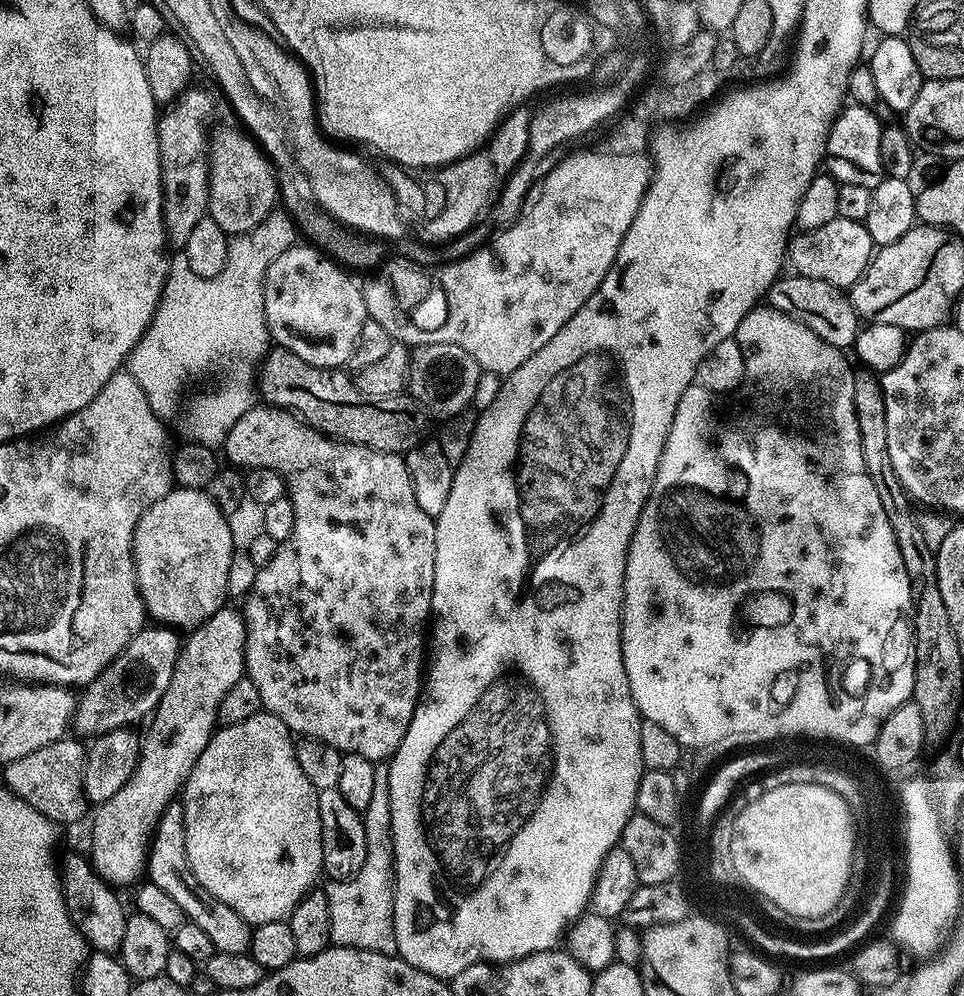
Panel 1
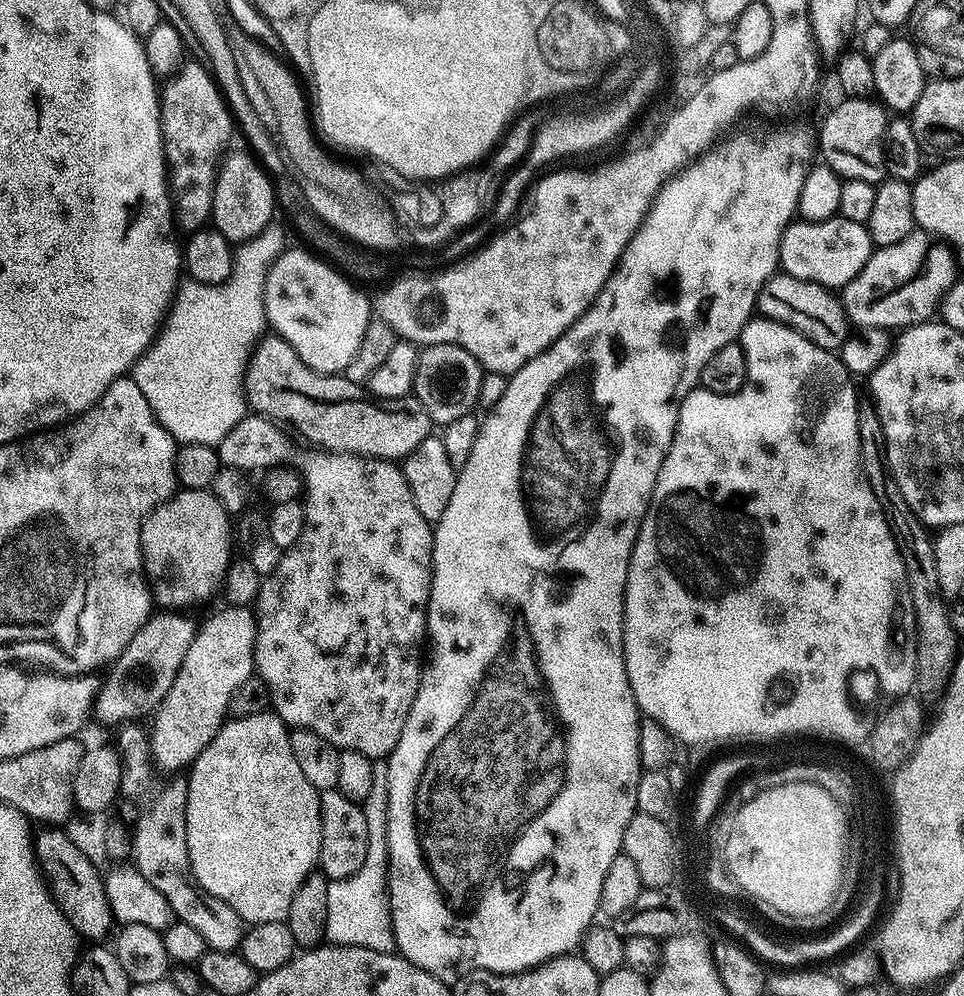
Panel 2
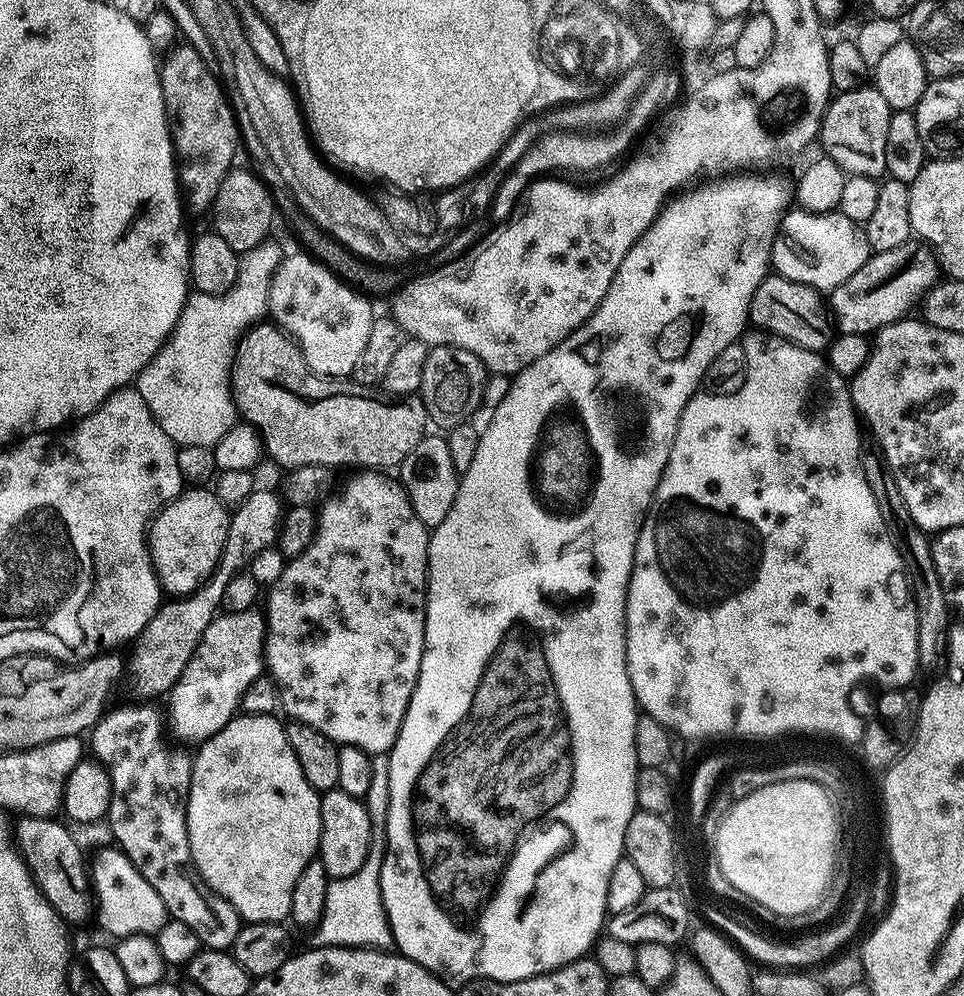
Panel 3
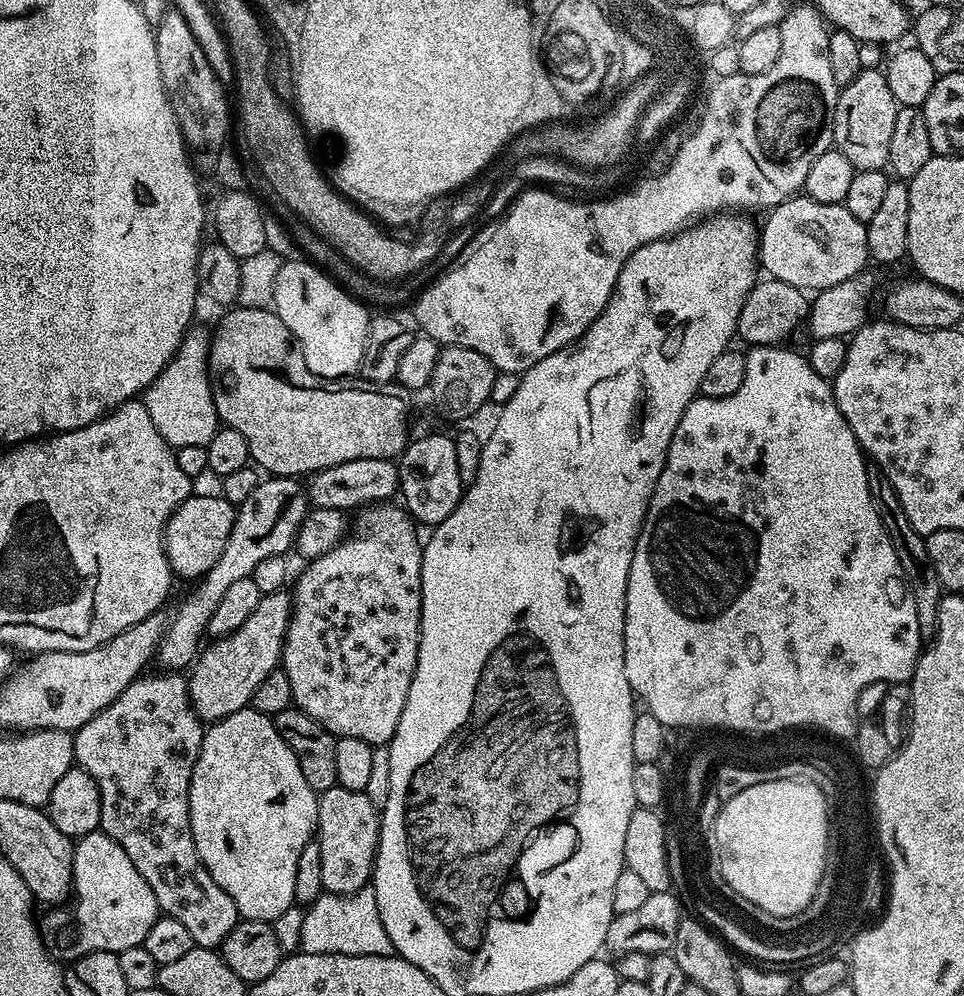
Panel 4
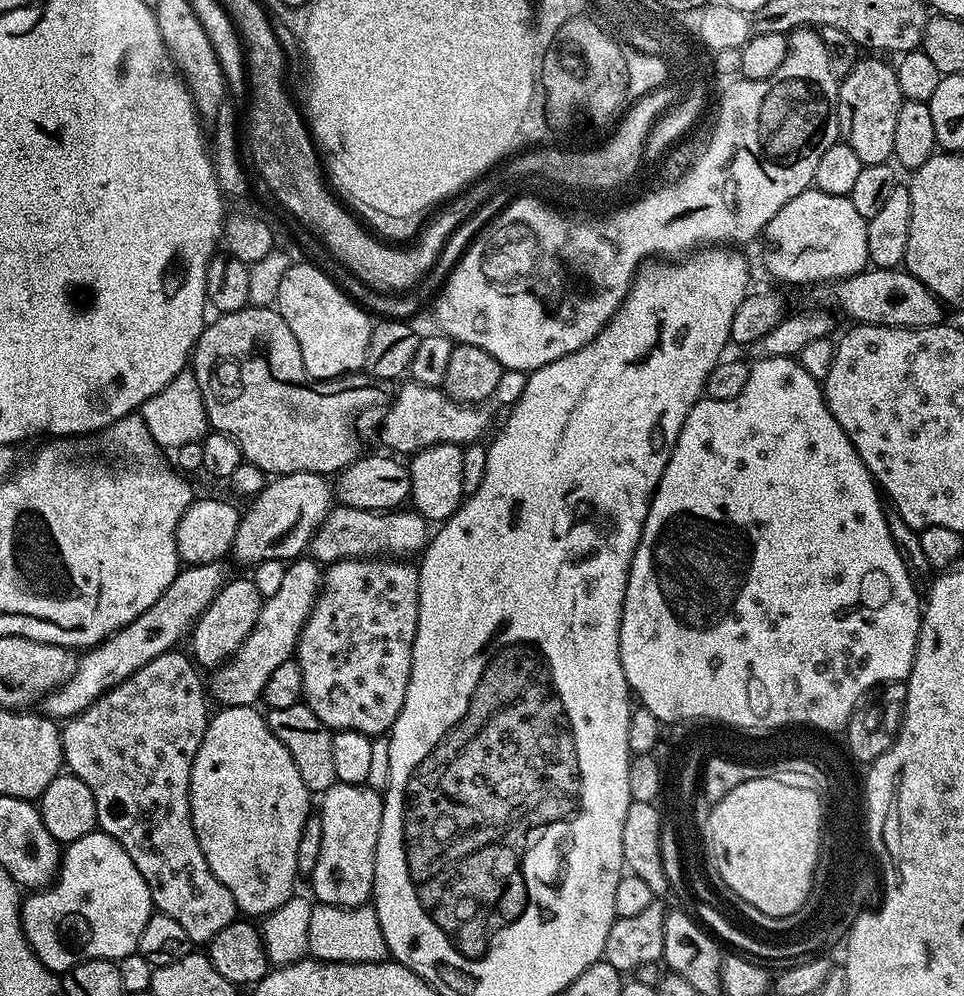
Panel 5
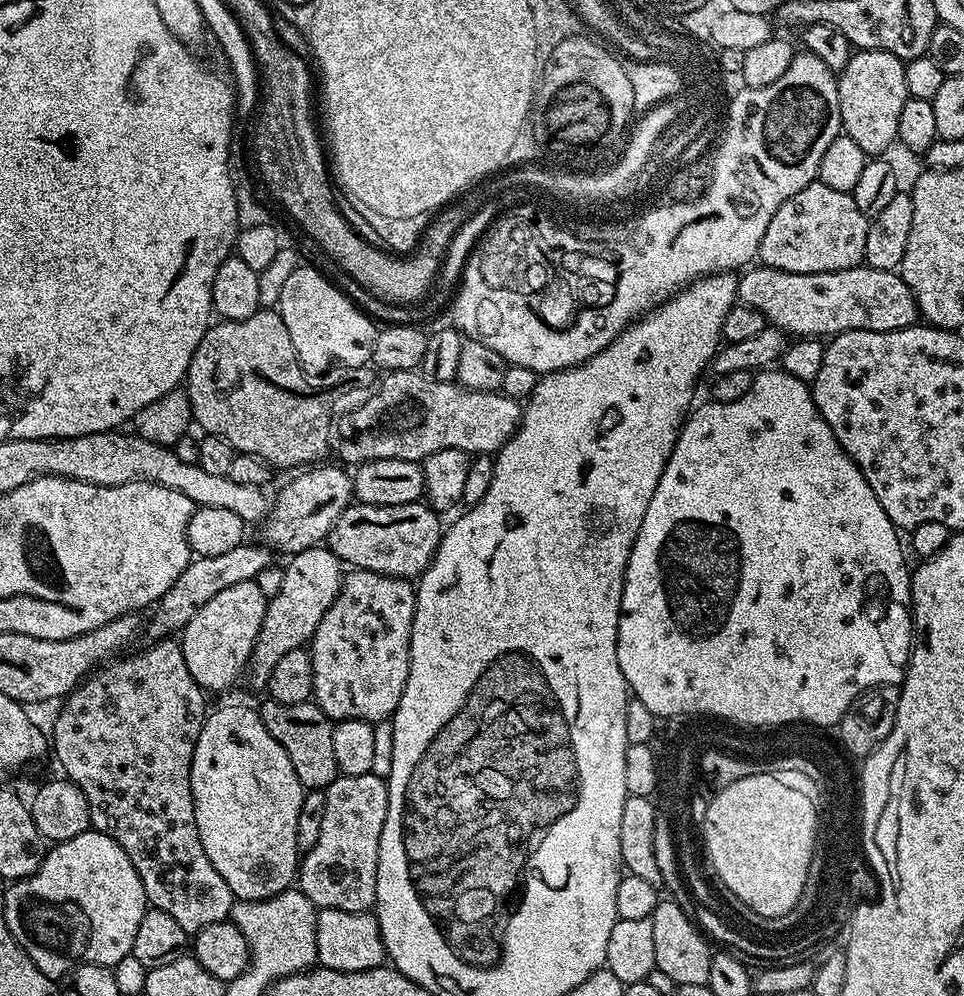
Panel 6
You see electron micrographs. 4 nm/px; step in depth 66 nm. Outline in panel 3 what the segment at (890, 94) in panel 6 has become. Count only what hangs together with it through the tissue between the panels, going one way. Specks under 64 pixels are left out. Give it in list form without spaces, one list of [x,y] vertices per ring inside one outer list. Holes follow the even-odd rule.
[[[859,86],[848,92],[839,93],[828,106],[824,125],[820,128],[819,143],[824,143],[823,151],[849,176],[870,176],[880,178],[885,175],[886,133],[890,127],[893,109],[878,94],[874,86]]]

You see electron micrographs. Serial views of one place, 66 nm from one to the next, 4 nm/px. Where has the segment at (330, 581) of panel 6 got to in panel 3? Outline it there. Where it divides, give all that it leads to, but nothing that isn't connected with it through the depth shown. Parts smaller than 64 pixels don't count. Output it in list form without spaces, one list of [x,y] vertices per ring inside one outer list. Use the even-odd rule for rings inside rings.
[[[253,606],[241,612],[218,614],[206,626],[206,634],[198,642],[186,670],[170,693],[170,726],[184,738],[203,742],[241,711],[246,686],[265,671],[264,644],[268,638],[268,621],[263,611]]]

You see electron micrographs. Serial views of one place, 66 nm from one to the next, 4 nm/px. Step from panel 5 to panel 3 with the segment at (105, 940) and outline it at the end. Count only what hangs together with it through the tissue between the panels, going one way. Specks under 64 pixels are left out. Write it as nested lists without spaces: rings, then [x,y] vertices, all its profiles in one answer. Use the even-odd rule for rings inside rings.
[[[115,846],[100,848],[90,860],[90,888],[94,893],[94,920],[112,938],[125,936],[152,936],[169,919],[168,912],[158,898],[158,890],[138,874],[138,870],[126,858],[126,854]]]

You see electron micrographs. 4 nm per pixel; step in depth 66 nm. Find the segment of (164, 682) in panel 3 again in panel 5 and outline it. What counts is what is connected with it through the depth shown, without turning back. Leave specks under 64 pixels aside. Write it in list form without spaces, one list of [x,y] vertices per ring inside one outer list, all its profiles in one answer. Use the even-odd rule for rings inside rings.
[[[299,472],[298,474],[286,474],[269,479],[257,496],[251,497],[252,504],[241,511],[238,522],[238,534],[234,534],[231,555],[237,556],[247,566],[261,564],[263,560],[283,560],[291,562],[305,555],[312,535],[318,530],[318,526],[326,518],[328,511],[334,507],[334,488],[329,477],[319,472]]]

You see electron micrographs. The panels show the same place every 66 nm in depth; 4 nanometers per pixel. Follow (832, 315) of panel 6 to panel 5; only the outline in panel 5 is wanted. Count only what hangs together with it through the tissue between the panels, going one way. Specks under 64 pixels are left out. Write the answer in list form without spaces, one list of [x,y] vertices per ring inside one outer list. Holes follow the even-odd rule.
[[[873,268],[835,281],[836,304],[856,324],[887,328],[929,328],[945,319],[945,305],[918,278],[900,268]]]

